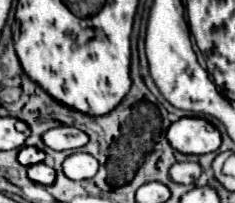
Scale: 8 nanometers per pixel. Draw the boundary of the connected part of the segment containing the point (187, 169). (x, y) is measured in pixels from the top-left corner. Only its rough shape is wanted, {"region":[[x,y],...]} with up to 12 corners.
{"region":[[190,161],[174,163],[170,177],[182,185],[192,185],[202,167]]}

